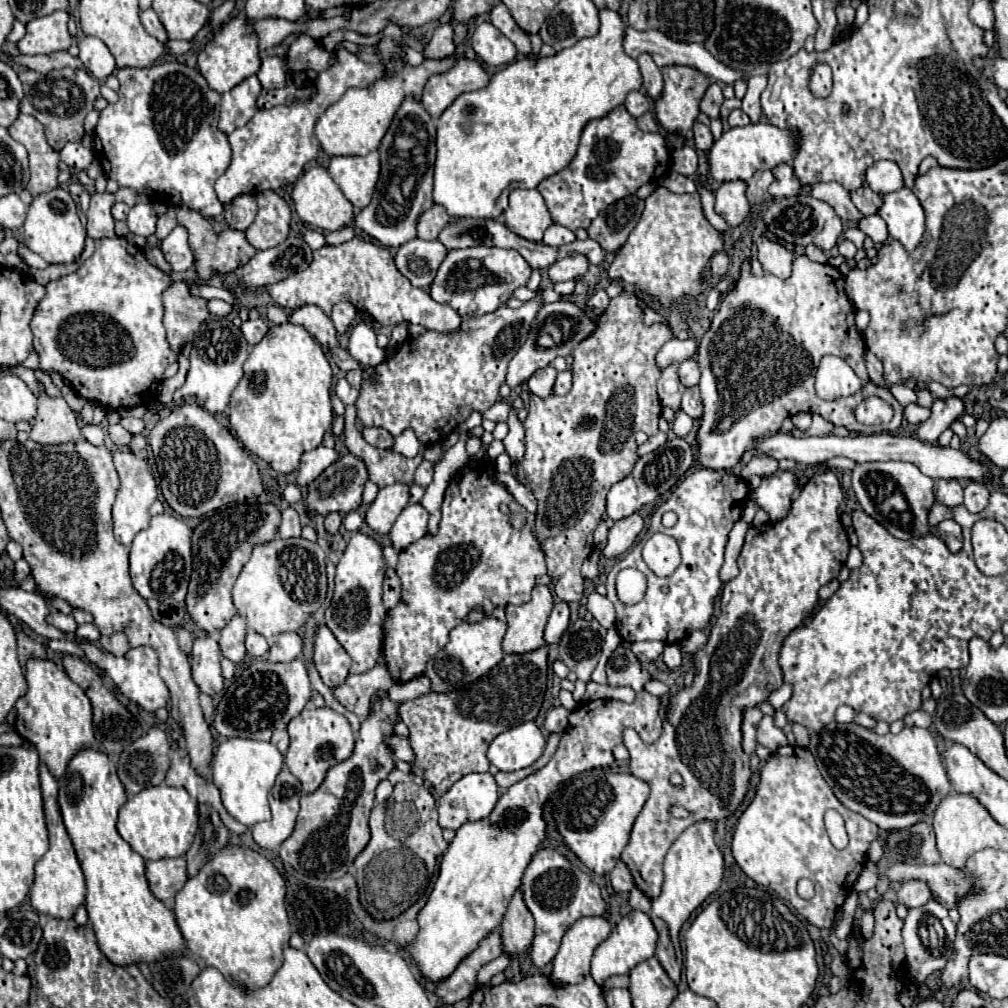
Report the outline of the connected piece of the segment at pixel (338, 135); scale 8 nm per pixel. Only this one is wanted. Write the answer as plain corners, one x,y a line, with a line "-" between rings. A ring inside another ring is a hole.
453,54
441,60
425,60
419,66
411,66
409,62
403,62
403,68
399,72
393,72
391,76
385,76
367,88
349,88
343,94
343,98
335,102
333,106
329,106
315,124
315,136
319,138
321,148
329,156
367,156
369,152
377,150
401,102
405,98
413,98
419,102
427,80
433,74
451,70
459,58
463,56

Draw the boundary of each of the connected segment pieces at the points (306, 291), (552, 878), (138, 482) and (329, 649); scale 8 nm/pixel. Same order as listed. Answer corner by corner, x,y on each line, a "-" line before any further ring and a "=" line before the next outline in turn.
355,236
353,240
339,244
339,246
323,246
313,252
313,262
307,270
295,272
287,276
285,280
279,280
275,284
267,284
263,288
279,306
297,310
305,304
313,304
321,308
327,316
331,314
331,308
347,300
357,310
367,312
383,326
395,326
399,322
409,324
421,324
429,330
443,332
443,334
455,334
461,328
461,314
453,310
447,304
435,302
429,292
415,288
397,268
393,262
393,256
387,248
381,244
367,242
361,236
=
541,848
529,862
519,890
523,892
525,906
535,918
535,938
531,944
531,960
539,970
553,960
565,930
583,916
605,916
609,902
601,896
599,886
593,884
591,876
567,862
565,856
553,848
=
117,448
113,450
113,460
115,460
115,468
119,472
121,478
121,488
117,494
117,500
113,504
113,524
115,524
115,538
125,544
131,546
133,538
137,532
145,530
149,526
149,506
157,500
157,482
149,470
149,466
139,460
133,452
129,452
127,448
=
323,626
313,642
313,662
329,688
337,688
347,680
351,658
345,648
335,640
331,630

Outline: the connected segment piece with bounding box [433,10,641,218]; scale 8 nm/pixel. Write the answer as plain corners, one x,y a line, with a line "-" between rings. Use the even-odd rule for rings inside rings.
601,10
601,30
599,30
597,36
583,38
575,46
565,48
551,58
537,58
535,60
533,56
527,56
523,60
515,60
509,66
505,66
501,72
493,74
487,88
461,94
437,120
437,160
435,160
435,190
433,190
435,204
441,204
447,210
447,214
455,216
455,218
497,218
503,212
501,196
505,192
509,192
513,188
537,188
539,182
543,182
545,178
553,176
559,170
563,170
573,160
573,156
577,152
577,146
579,146
581,132
587,126
587,122
607,116
611,110
615,110
619,104
625,102
625,96
631,90
641,88
641,72
639,72
639,66
637,66
637,60
629,58
623,52
623,32
625,32
625,28
627,28
627,24
623,22
623,18
617,12

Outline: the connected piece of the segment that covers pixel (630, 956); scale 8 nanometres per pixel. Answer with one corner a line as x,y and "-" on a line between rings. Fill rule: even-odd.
631,912
627,916
623,916
613,932
609,934
609,938
605,942
601,942
593,954
591,960
591,976
595,980
597,986
603,986
603,982
609,976
617,976
617,974
629,974
639,962
651,958
655,954
655,944
657,944
657,930
651,922
651,918
645,912

